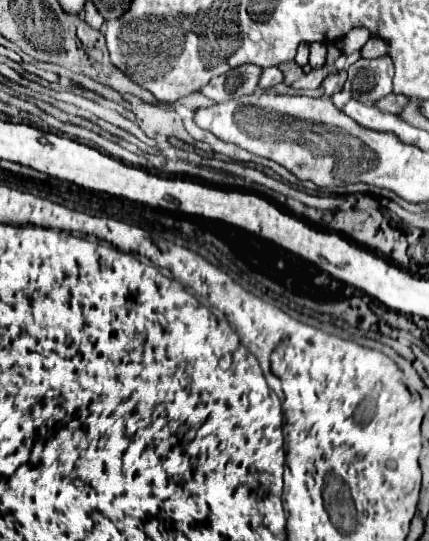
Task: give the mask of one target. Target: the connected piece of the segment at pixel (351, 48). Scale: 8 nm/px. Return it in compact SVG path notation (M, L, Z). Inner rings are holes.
M364 28L350 30L350 32L344 36L344 54L348 56L348 54L360 50L360 48L366 44L368 38L370 38L370 36L368 36L368 30L364 30Z

